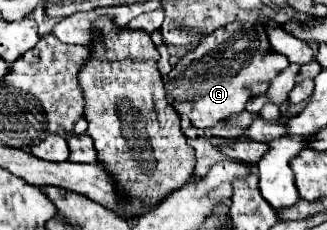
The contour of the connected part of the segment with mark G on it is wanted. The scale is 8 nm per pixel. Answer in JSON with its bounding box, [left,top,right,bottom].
[166,23,288,127]

